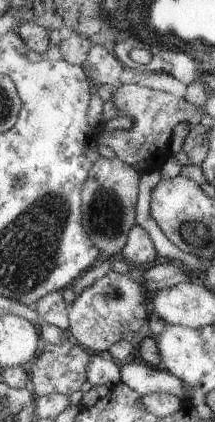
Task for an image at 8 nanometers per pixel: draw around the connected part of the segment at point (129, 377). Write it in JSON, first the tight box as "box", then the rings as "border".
{"box":[121,358,188,400],"border":[[[136,358],[123,364],[121,372],[122,382],[143,396],[153,393],[171,393],[181,400],[188,400],[186,384],[163,367],[154,368]]]}

